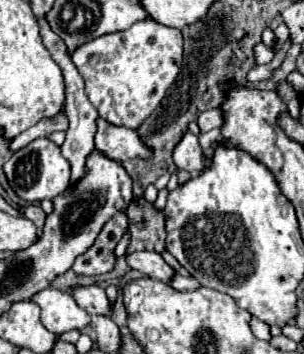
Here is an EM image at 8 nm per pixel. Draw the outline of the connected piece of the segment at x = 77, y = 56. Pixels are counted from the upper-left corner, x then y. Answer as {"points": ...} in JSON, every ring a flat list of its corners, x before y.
{"points":[[147,18,125,32,105,34,81,44,71,58,85,80,85,92,99,116,115,126,135,130,159,106,167,88,177,78,183,62,183,36,181,30]]}

